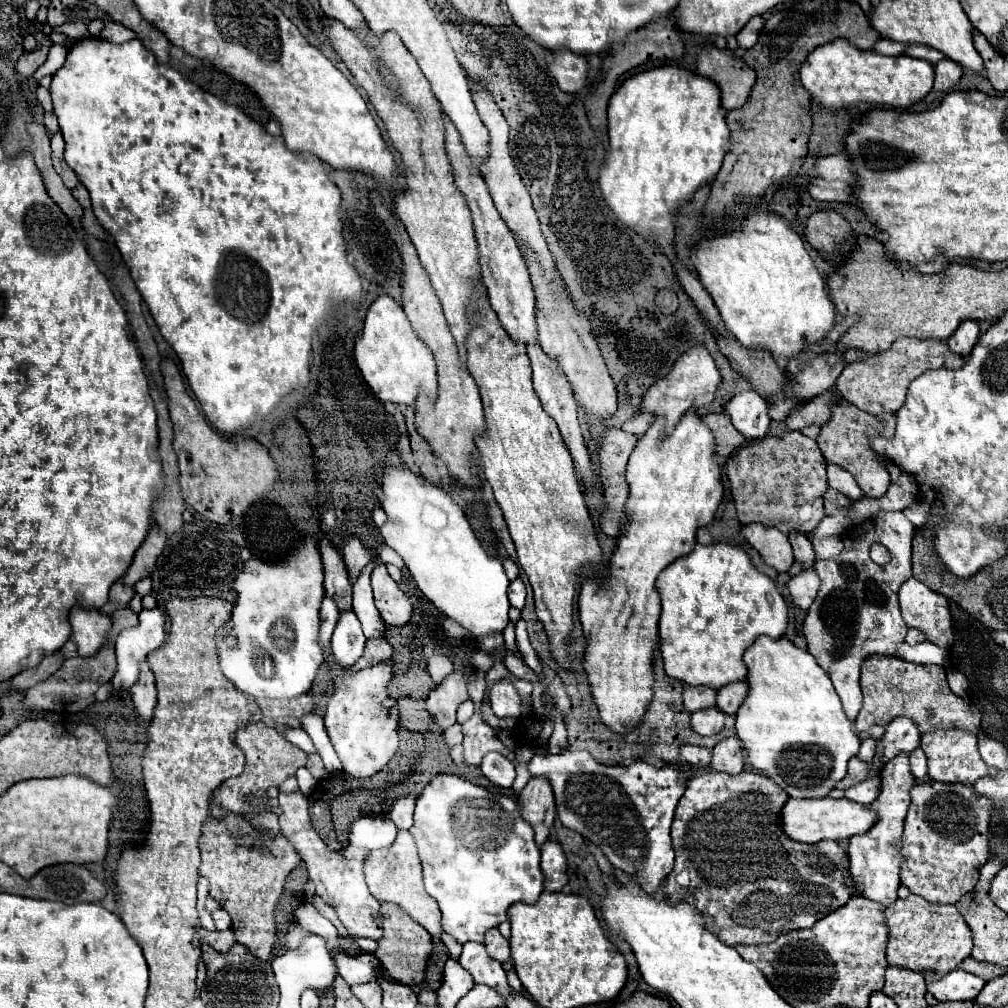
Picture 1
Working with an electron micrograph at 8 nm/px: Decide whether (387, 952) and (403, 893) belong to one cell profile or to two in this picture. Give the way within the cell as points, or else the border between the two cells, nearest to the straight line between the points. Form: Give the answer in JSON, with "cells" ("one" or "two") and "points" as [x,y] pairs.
{"cells":"two","points":[[382,903],[396,904],[406,915],[409,915],[411,920],[425,928],[434,939]]}

